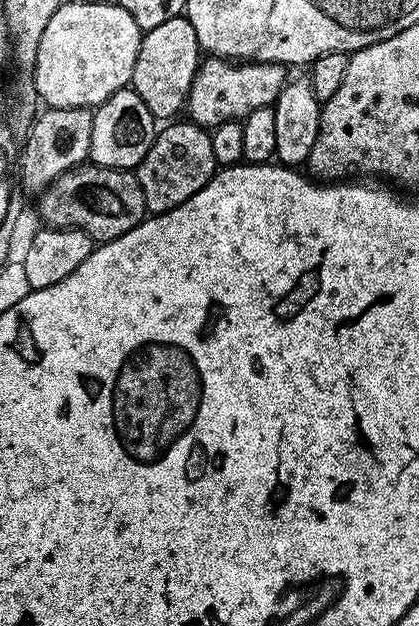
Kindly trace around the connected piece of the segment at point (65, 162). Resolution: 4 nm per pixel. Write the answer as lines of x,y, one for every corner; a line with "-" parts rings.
47,107
35,116
35,124
26,139
22,140
23,152
19,155
19,179
28,196
37,197
61,173
88,162
93,137
93,111
90,107

